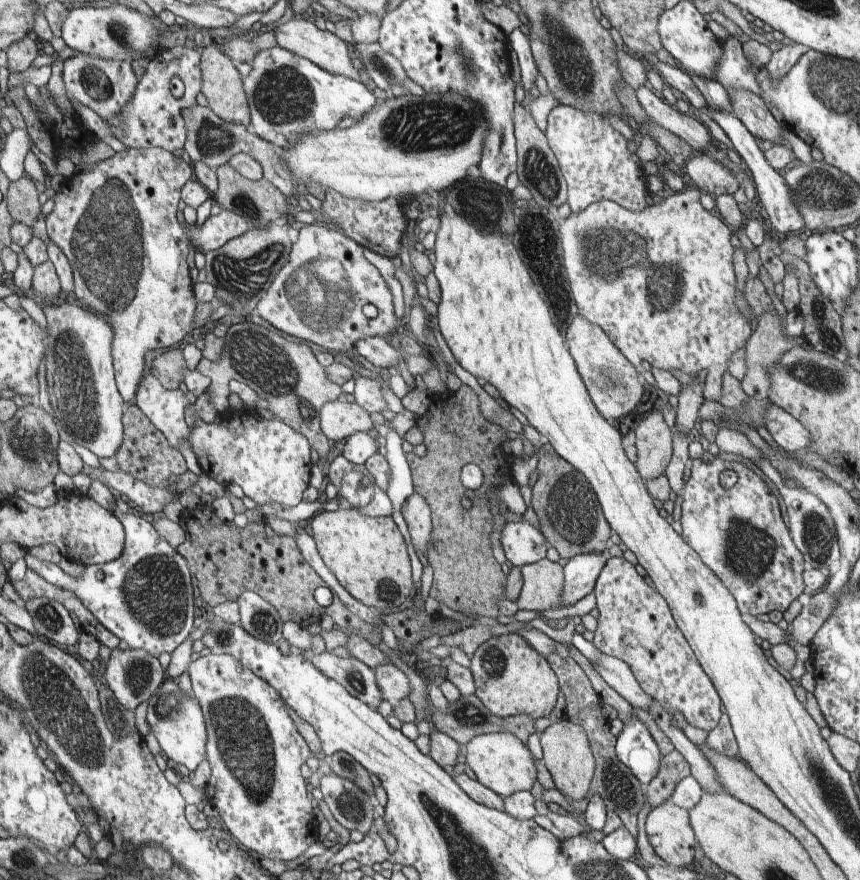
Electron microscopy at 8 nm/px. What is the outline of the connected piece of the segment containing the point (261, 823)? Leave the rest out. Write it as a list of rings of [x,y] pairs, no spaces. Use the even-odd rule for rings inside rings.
[[[228,654],[202,656],[190,664],[188,672],[207,724],[207,760],[212,769],[205,787],[208,802],[226,825],[226,832],[250,854],[275,861],[299,861],[310,846],[320,843],[320,818],[316,818],[318,802],[312,798],[314,781],[302,777],[302,766],[313,758],[312,744],[298,733],[296,722],[290,718],[292,708],[270,683]]]

